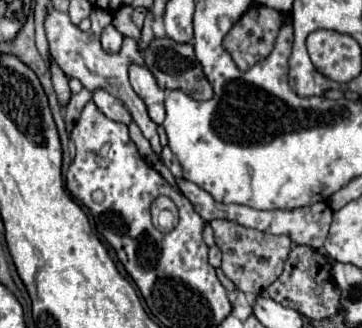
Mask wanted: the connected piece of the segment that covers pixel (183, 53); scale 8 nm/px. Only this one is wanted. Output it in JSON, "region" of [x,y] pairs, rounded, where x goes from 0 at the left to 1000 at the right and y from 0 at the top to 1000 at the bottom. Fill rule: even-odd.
{"region":[[[428,113],[406,149],[390,155],[395,180],[401,180],[401,204],[417,216],[417,229],[428,235],[434,259],[445,271],[494,271],[511,290],[533,296],[533,302],[583,302],[588,296],[588,265],[566,241],[561,210],[539,174],[533,137],[528,131],[489,131],[467,113]]]}

